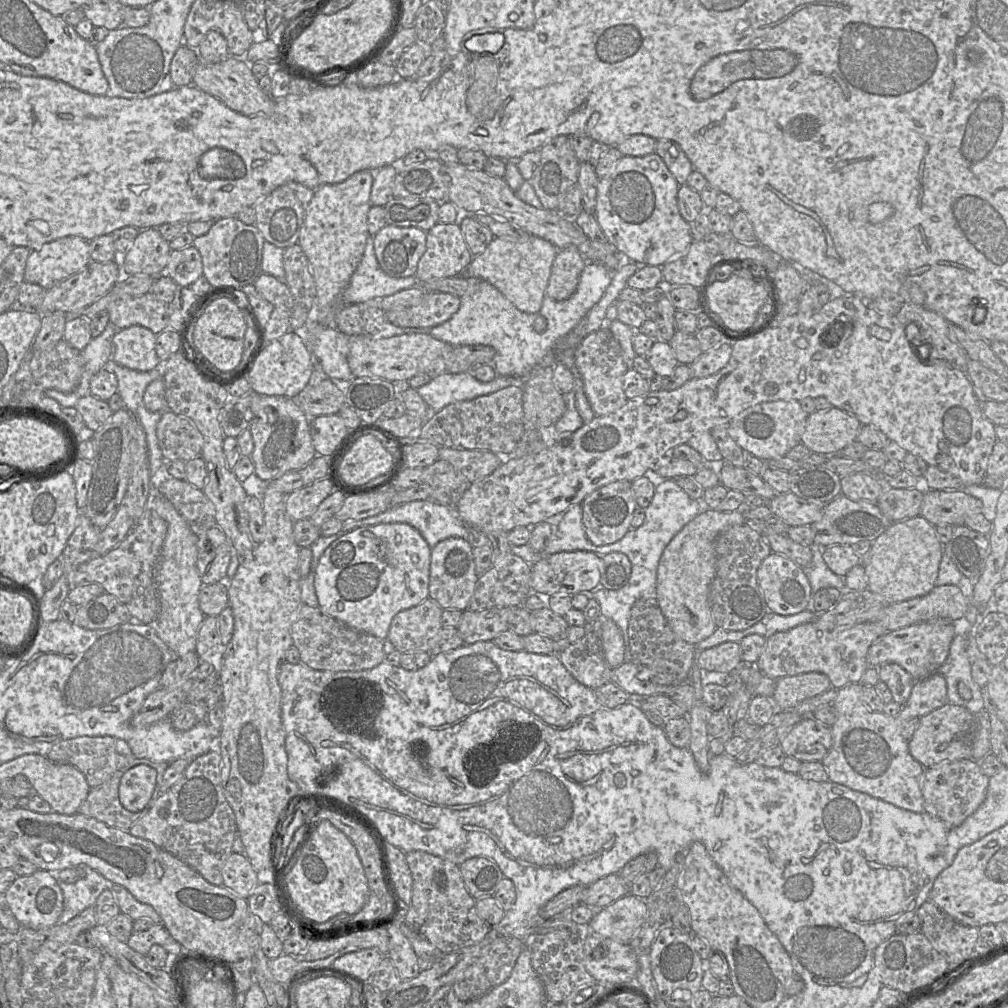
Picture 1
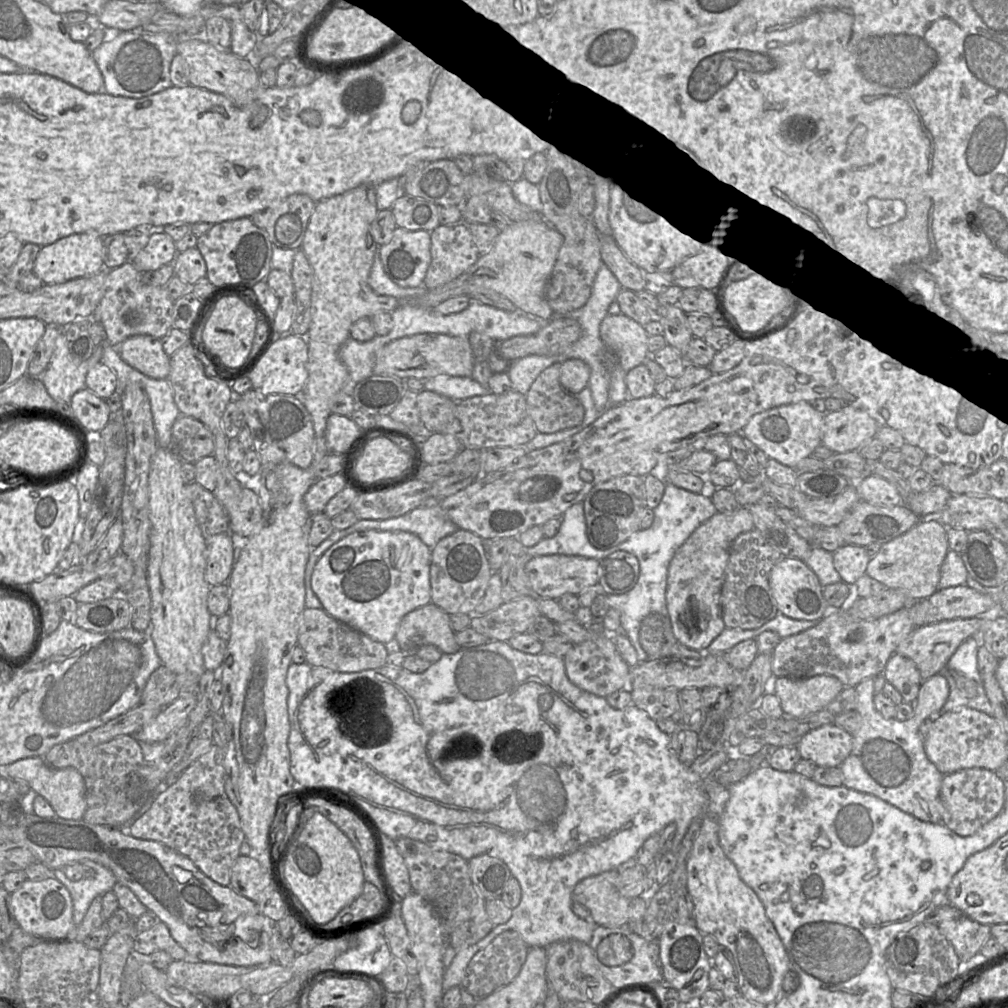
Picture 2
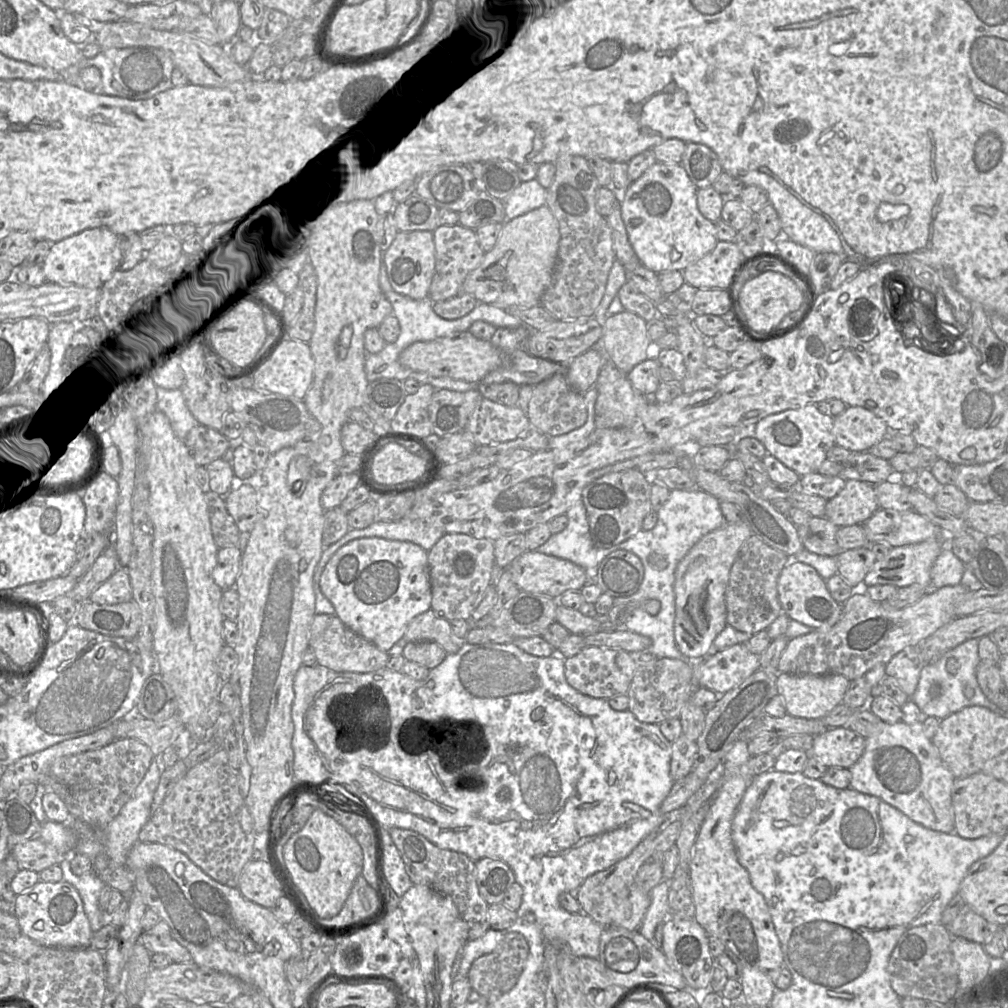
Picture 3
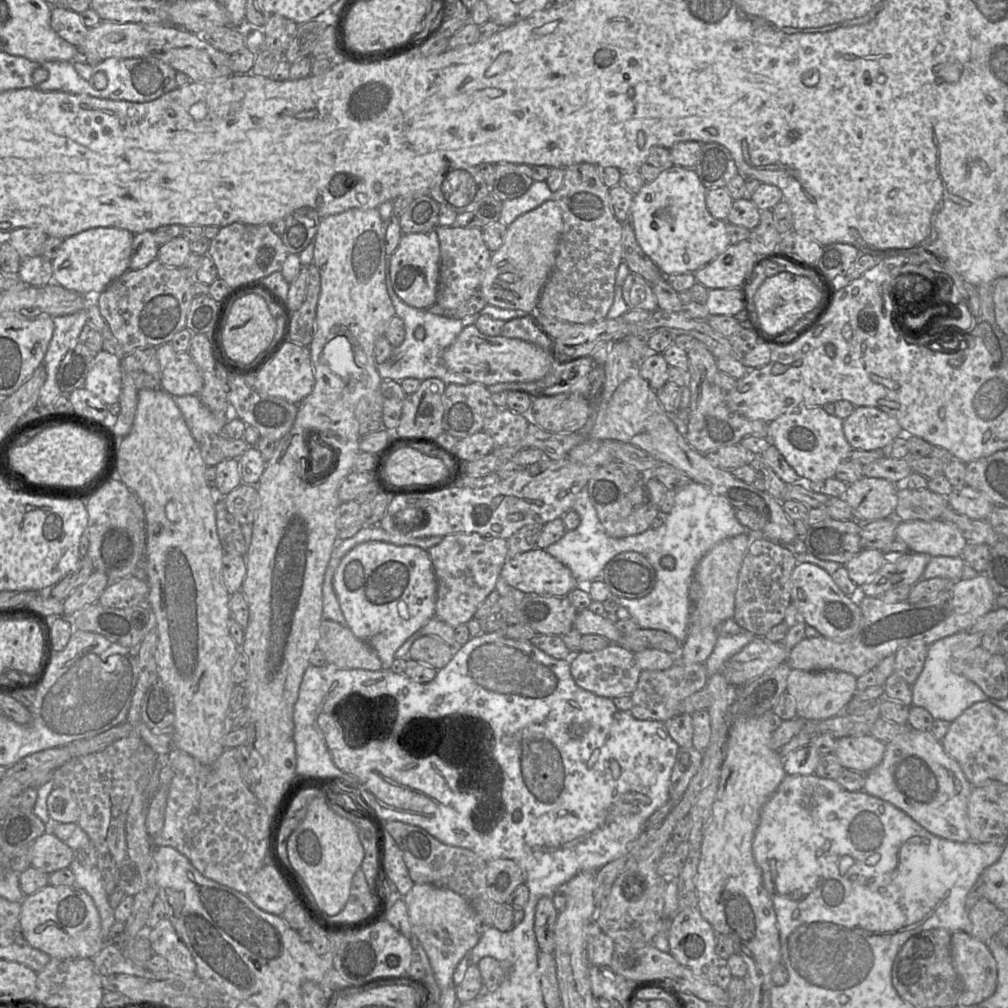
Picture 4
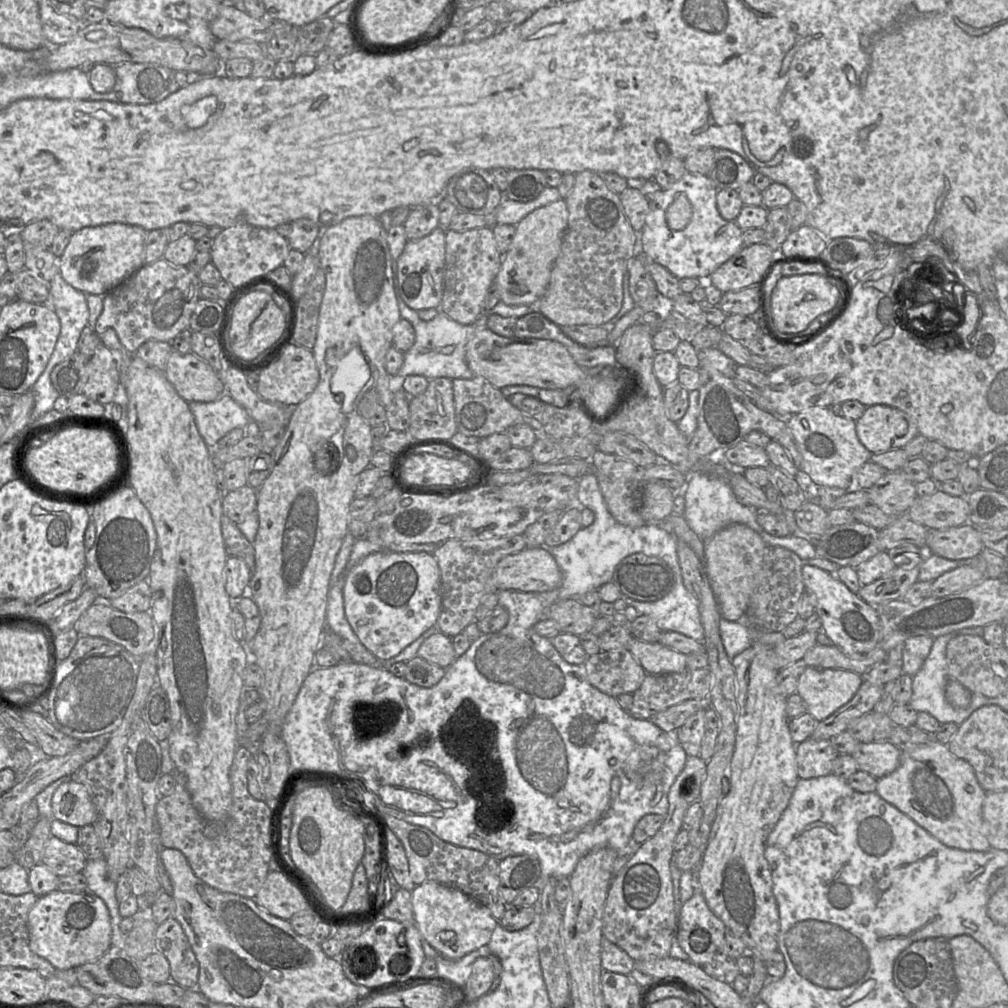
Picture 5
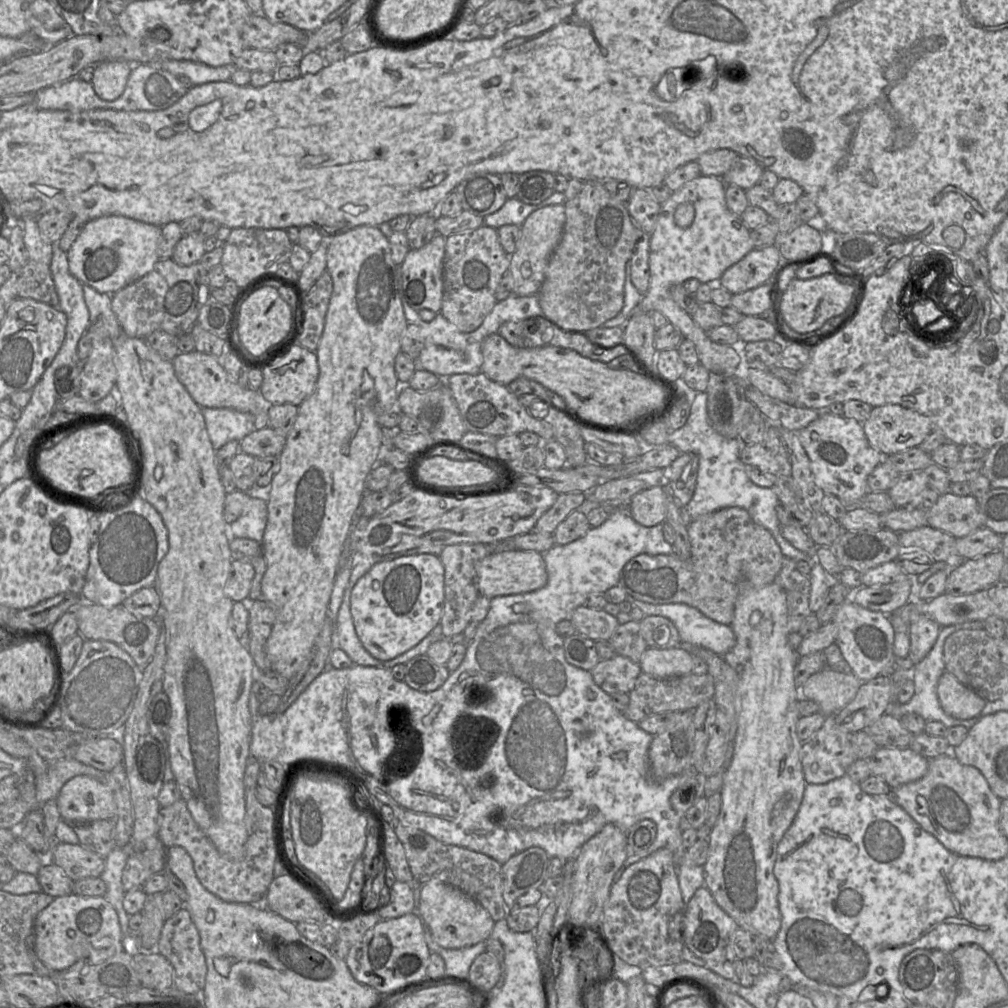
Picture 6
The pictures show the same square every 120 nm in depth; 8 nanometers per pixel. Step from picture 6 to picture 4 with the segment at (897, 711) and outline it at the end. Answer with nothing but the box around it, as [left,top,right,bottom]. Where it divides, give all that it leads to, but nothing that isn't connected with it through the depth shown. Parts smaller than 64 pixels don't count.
[911,632,994,722]

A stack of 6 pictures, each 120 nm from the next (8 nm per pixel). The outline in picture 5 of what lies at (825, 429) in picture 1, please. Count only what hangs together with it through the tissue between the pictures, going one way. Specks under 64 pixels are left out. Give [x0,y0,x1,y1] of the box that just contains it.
[856,404,919,454]

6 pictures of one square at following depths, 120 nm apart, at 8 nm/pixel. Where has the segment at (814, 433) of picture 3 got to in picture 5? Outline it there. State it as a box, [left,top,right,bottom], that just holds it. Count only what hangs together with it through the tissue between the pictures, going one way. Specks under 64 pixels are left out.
[786,407,872,490]

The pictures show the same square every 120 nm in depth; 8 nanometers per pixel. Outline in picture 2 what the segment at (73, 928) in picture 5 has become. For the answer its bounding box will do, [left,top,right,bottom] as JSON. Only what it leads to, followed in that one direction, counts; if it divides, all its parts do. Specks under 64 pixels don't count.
[11,877,77,940]

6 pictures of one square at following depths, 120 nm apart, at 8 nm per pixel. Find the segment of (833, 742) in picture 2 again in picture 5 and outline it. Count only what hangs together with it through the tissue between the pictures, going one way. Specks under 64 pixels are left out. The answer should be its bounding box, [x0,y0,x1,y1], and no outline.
[852,741,902,779]

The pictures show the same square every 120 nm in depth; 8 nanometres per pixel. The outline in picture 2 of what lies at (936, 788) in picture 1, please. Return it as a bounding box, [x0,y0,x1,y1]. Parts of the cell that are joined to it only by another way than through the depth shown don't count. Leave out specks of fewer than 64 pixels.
[940,768,1005,836]

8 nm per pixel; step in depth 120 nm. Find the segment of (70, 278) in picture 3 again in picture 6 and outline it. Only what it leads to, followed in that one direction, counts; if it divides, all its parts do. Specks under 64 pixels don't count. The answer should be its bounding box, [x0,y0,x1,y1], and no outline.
[67,215,161,294]

